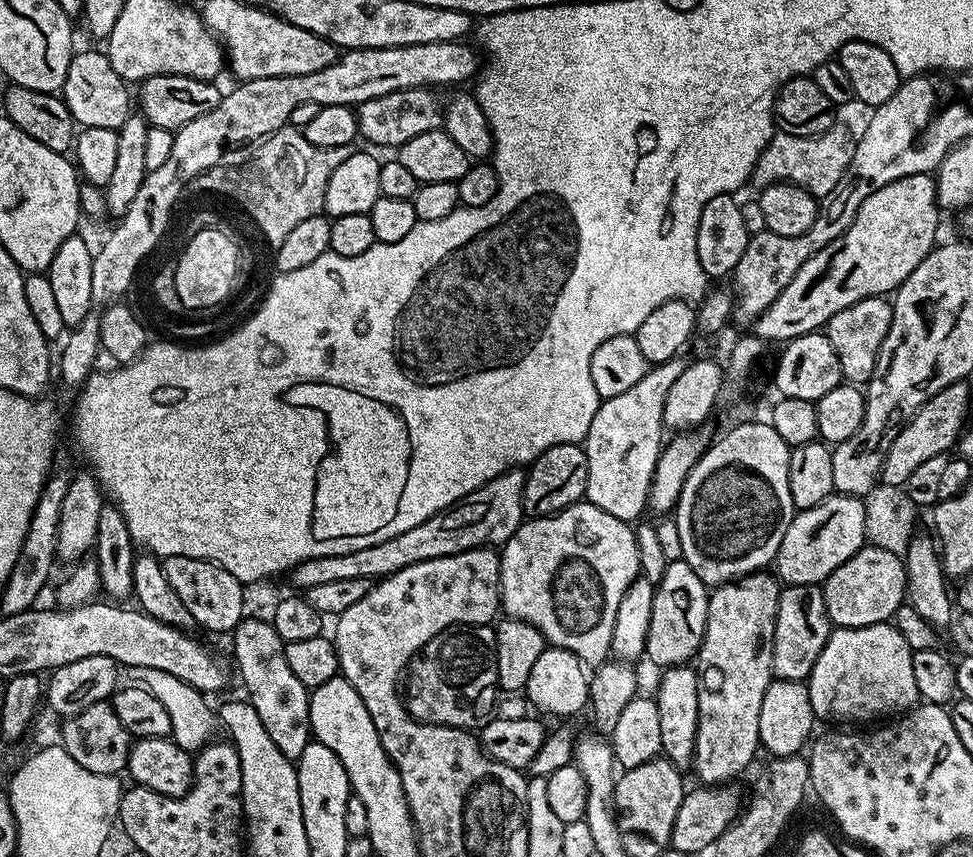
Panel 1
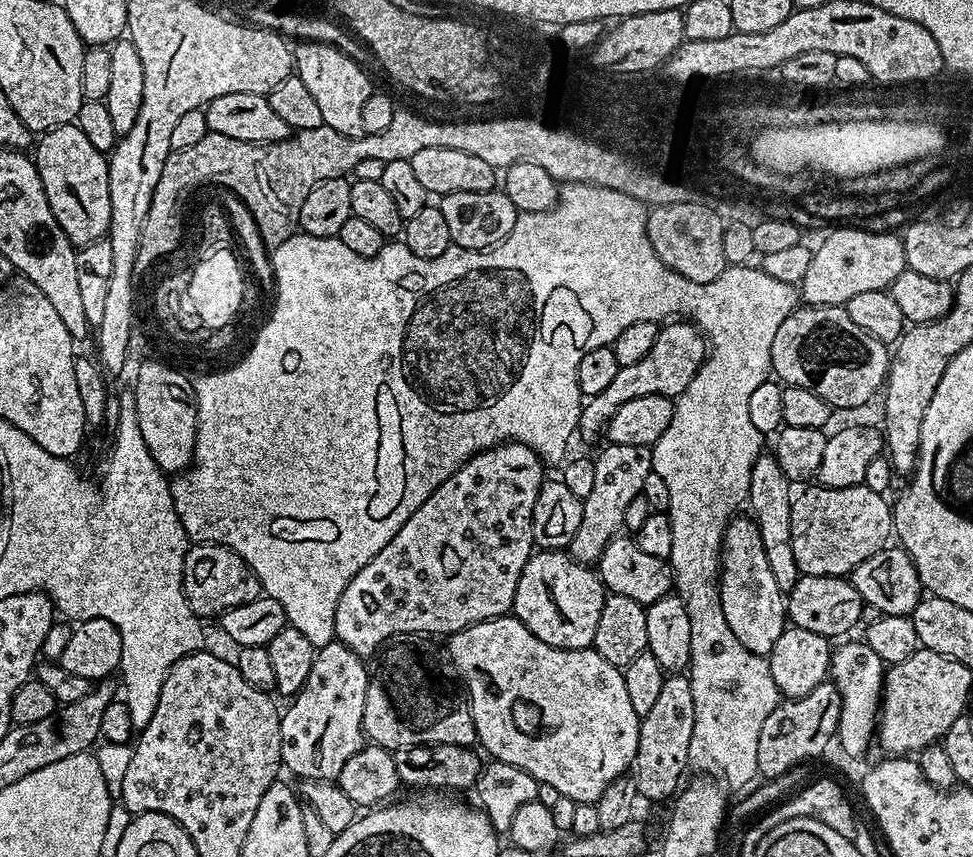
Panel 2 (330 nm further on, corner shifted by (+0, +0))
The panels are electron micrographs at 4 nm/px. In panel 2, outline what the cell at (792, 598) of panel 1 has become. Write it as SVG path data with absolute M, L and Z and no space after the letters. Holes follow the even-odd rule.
M761 454L754 462L754 470L750 474L750 490L747 503L752 504L751 515L754 517L760 537L762 550L766 550L766 562L770 562L770 571L774 574L774 582L778 582L781 592L791 592L802 573L794 558L792 545L792 505L794 503L793 481L782 474L782 466L778 466L775 455Z

